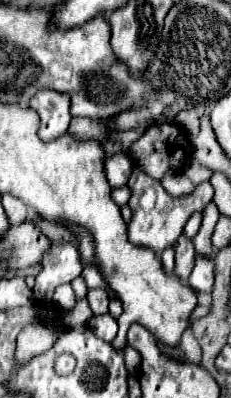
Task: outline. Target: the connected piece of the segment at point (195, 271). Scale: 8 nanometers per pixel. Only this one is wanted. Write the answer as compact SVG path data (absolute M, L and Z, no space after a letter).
M196 253L194 255L194 267L192 267L192 273L190 273L188 281L196 291L210 293L212 291L212 281L214 281L214 261L206 255Z

